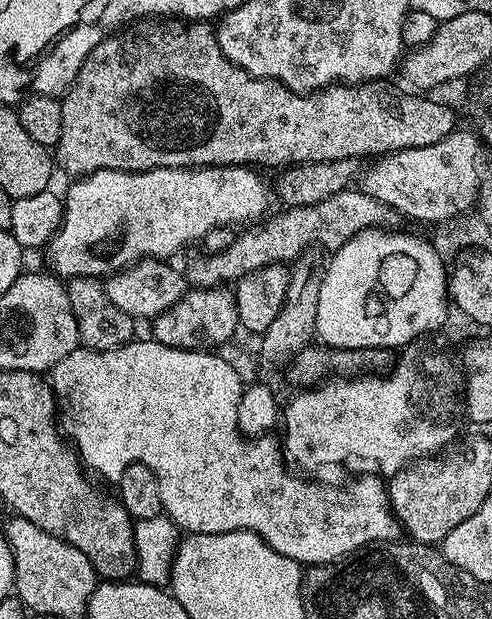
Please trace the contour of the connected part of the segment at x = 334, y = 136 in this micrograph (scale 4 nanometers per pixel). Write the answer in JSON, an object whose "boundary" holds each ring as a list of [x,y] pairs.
{"boundary":[[[140,18],[127,25],[126,28],[112,32],[110,36],[105,36],[103,41],[92,50],[91,53],[85,58],[85,62],[81,66],[81,70],[77,74],[77,78],[73,81],[70,88],[67,89],[65,95],[61,100],[61,138],[59,143],[55,145],[53,149],[54,159],[64,168],[65,171],[71,175],[71,178],[78,178],[81,176],[88,176],[93,174],[97,170],[117,170],[118,172],[148,172],[154,168],[225,168],[229,164],[241,164],[244,166],[263,166],[259,164],[265,164],[269,168],[275,168],[274,170],[282,169],[284,166],[294,166],[297,164],[312,164],[313,162],[325,162],[326,160],[340,160],[341,158],[349,158],[354,160],[356,158],[364,158],[363,156],[371,156],[370,158],[378,158],[389,152],[400,152],[406,148],[420,148],[421,146],[433,146],[433,142],[441,142],[445,139],[450,132],[456,131],[457,124],[455,124],[455,112],[447,104],[442,104],[439,100],[430,100],[430,95],[416,94],[414,91],[406,90],[402,92],[399,88],[394,88],[393,85],[387,84],[386,79],[381,80],[368,80],[365,84],[344,84],[342,82],[337,84],[328,84],[326,88],[313,92],[310,94],[304,94],[302,92],[294,92],[280,84],[277,80],[266,80],[260,76],[251,76],[245,70],[241,70],[241,66],[237,66],[233,62],[229,62],[229,58],[225,58],[225,54],[221,50],[221,46],[217,42],[215,37],[215,28],[207,22],[188,22],[182,18]]]}

